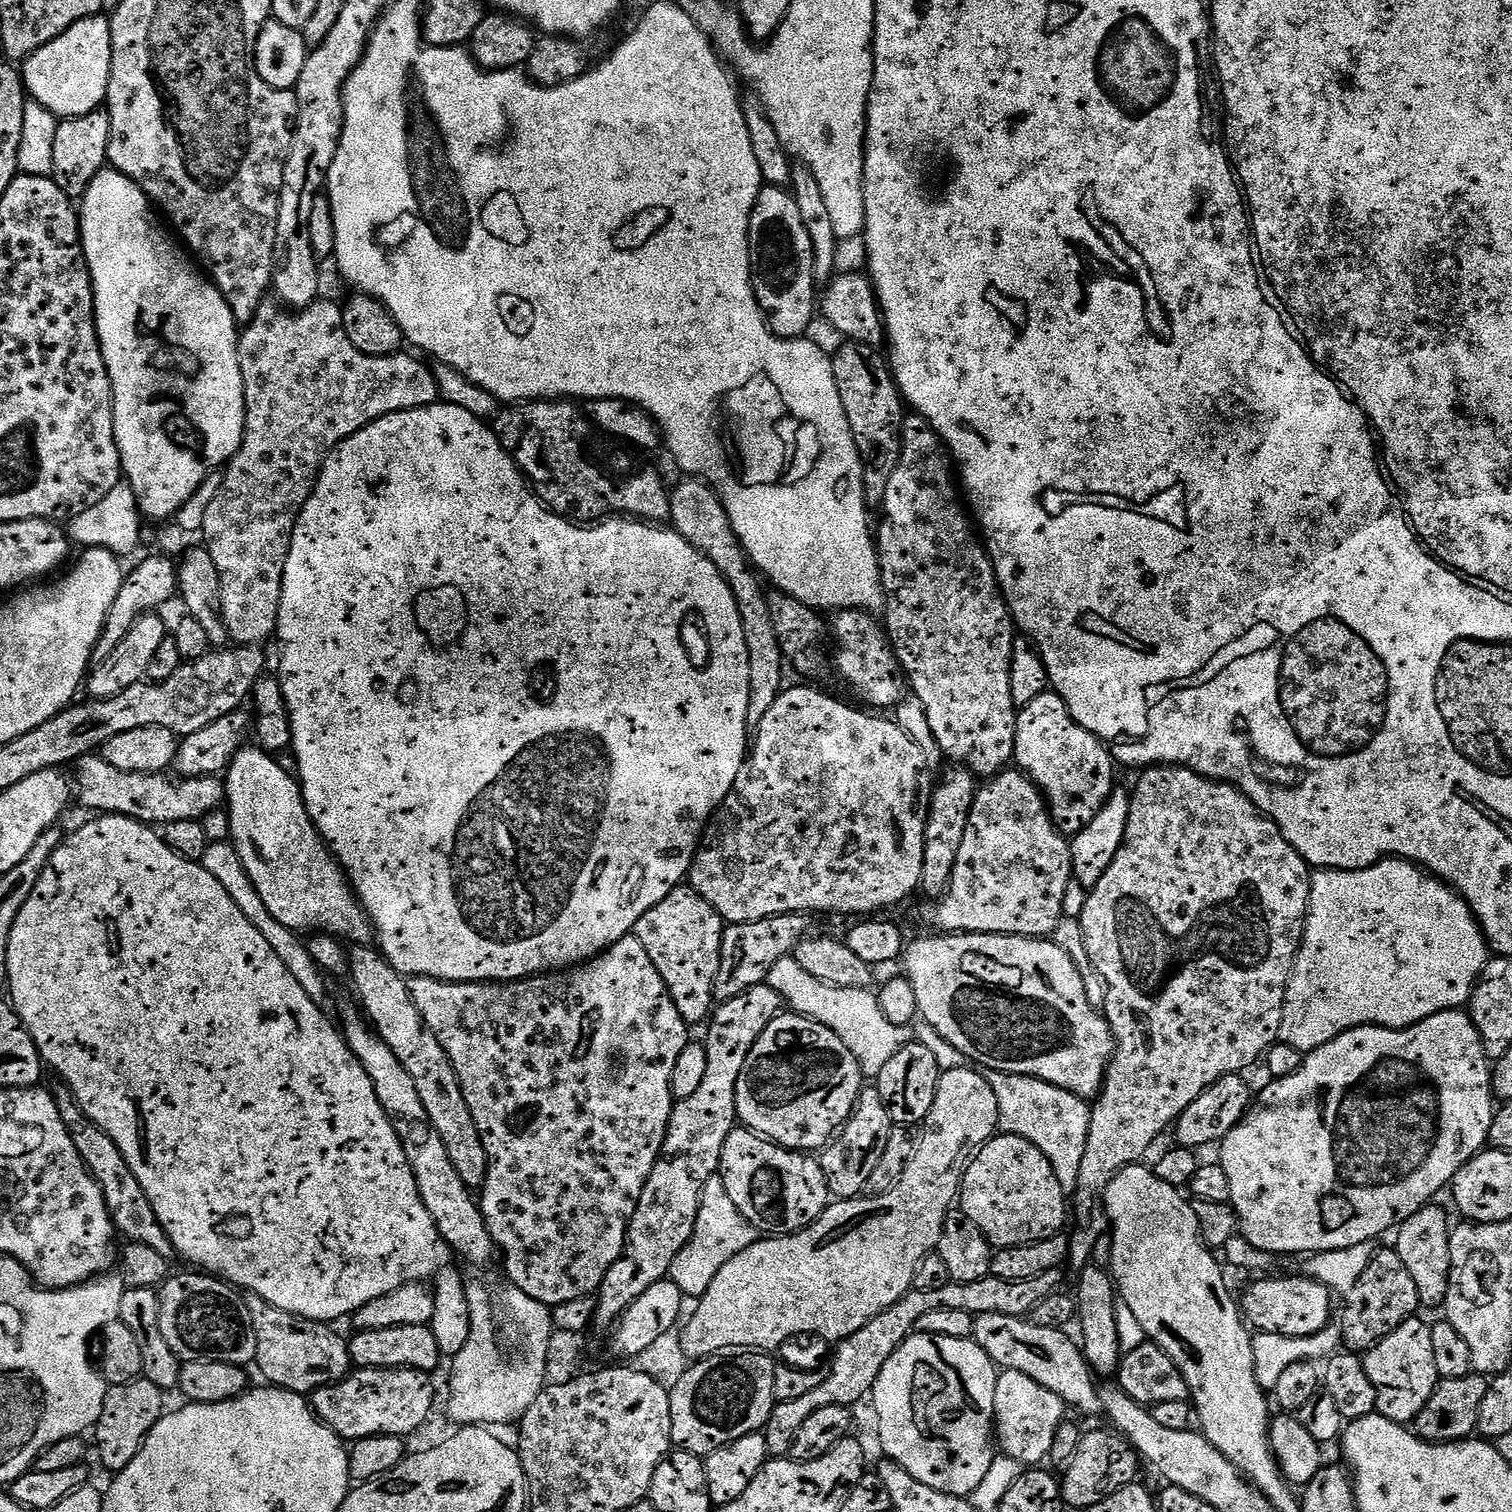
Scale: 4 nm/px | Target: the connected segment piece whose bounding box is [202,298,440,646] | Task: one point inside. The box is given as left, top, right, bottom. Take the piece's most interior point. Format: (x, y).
(307, 388)

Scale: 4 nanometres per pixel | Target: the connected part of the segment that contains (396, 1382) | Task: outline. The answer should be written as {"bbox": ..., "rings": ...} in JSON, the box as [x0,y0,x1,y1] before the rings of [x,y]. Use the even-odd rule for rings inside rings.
{"bbox":[310,1368,434,1442],"rings":[[[362,1368],[353,1370],[337,1384],[327,1384],[317,1392],[311,1393],[310,1403],[316,1417],[327,1428],[334,1430],[345,1442],[355,1442],[371,1436],[408,1437],[412,1431],[431,1414],[434,1402],[434,1389],[429,1373],[415,1372],[412,1368]]]}

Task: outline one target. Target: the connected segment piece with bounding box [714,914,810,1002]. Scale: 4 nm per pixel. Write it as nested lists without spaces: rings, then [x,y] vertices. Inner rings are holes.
[[[793,914],[771,916],[758,922],[727,925],[718,962],[718,978],[714,978],[715,999],[723,1002],[730,998],[738,998],[738,994],[765,983],[774,962],[792,956],[800,941],[809,935],[808,920],[807,915]]]

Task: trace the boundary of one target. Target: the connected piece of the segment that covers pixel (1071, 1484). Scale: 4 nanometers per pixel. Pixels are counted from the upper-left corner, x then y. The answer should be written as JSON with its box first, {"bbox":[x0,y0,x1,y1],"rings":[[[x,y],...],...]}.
{"bbox":[1062,1431,1142,1510],"rings":[[[1085,1431],[1078,1442],[1077,1452],[1063,1469],[1062,1495],[1069,1509],[1086,1510],[1090,1506],[1098,1506],[1098,1502],[1113,1496],[1128,1484],[1137,1483],[1136,1471],[1142,1468],[1142,1464],[1136,1449],[1115,1431],[1107,1431]]]}

